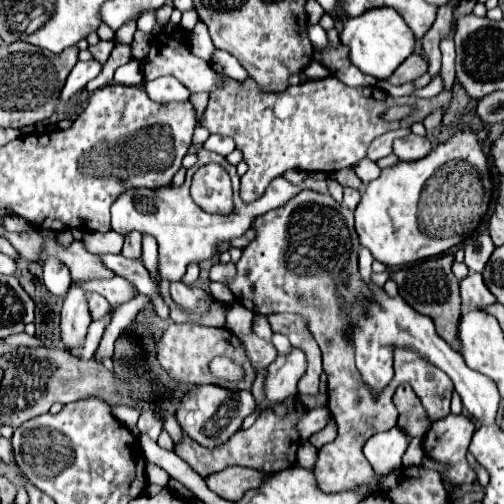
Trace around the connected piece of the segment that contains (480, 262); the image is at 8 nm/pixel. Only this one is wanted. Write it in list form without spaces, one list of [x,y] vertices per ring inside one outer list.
[[[486,232],[474,234],[464,242],[464,254],[466,254],[464,262],[470,268],[470,272],[482,272],[492,252],[494,252],[494,244]]]

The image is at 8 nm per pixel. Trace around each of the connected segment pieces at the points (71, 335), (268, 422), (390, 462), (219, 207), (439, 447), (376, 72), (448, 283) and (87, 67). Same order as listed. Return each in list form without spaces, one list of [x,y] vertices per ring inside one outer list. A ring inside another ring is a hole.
[[[70,288],[64,298],[64,306],[60,312],[60,338],[68,350],[82,346],[88,324],[92,322],[84,294],[86,292],[82,288]]]
[[[288,398],[284,400],[284,404],[288,406],[288,414],[278,418],[276,414],[272,414],[270,410],[264,410],[258,420],[252,424],[252,428],[248,430],[242,430],[242,432],[236,432],[224,446],[218,446],[218,448],[204,448],[204,446],[198,446],[198,442],[192,442],[192,438],[184,436],[184,440],[174,446],[174,452],[184,460],[188,462],[202,478],[206,478],[208,474],[216,472],[216,470],[222,470],[226,466],[252,466],[248,460],[262,460],[262,470],[264,472],[280,472],[280,470],[286,470],[290,468],[292,464],[296,464],[296,450],[300,446],[300,438],[298,438],[298,432],[296,432],[296,420],[300,418],[300,414],[304,412],[302,404],[298,402],[296,406],[296,398]]]
[[[400,428],[374,434],[364,444],[368,462],[372,462],[372,468],[376,472],[376,482],[380,482],[384,474],[390,474],[392,470],[398,470],[402,466],[402,456],[408,444],[410,444],[410,438]]]
[[[220,164],[200,166],[192,178],[190,194],[202,210],[210,214],[228,214],[228,202],[232,200],[228,172]]]
[[[446,416],[442,420],[436,420],[432,428],[424,436],[424,452],[438,460],[448,464],[448,470],[442,472],[442,478],[450,484],[472,484],[476,482],[476,476],[472,468],[466,462],[468,444],[474,434],[474,424],[466,416]]]
[[[372,8],[362,16],[348,18],[342,32],[340,42],[350,48],[350,60],[364,72],[378,80],[388,80],[392,72],[414,52],[416,38],[410,26],[394,8]]]
[[[444,254],[438,258],[430,258],[430,260],[422,260],[416,262],[412,266],[394,270],[390,274],[390,278],[398,284],[398,292],[400,296],[418,312],[424,316],[430,316],[436,332],[456,350],[460,352],[460,340],[456,338],[458,334],[458,324],[460,324],[460,290],[458,290],[458,280],[452,274],[452,264],[454,264],[454,256],[452,254]]]
[[[90,60],[90,62],[78,62],[72,72],[68,74],[68,80],[64,84],[64,90],[60,92],[60,100],[62,102],[68,102],[72,96],[76,96],[80,90],[84,90],[84,86],[96,78],[102,70],[102,64],[96,62],[96,60]]]

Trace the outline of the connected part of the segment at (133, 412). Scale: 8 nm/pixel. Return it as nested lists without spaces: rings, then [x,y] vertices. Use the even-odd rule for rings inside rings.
[[[124,405],[113,406],[111,407],[111,410],[114,417],[124,423],[127,427],[135,426],[140,416],[139,410]]]

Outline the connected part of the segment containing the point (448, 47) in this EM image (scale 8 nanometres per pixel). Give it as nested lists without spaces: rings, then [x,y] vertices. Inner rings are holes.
[[[454,30],[442,40],[440,50],[442,50],[442,72],[440,72],[440,76],[442,76],[444,92],[450,92],[452,90],[452,84],[456,80]]]

